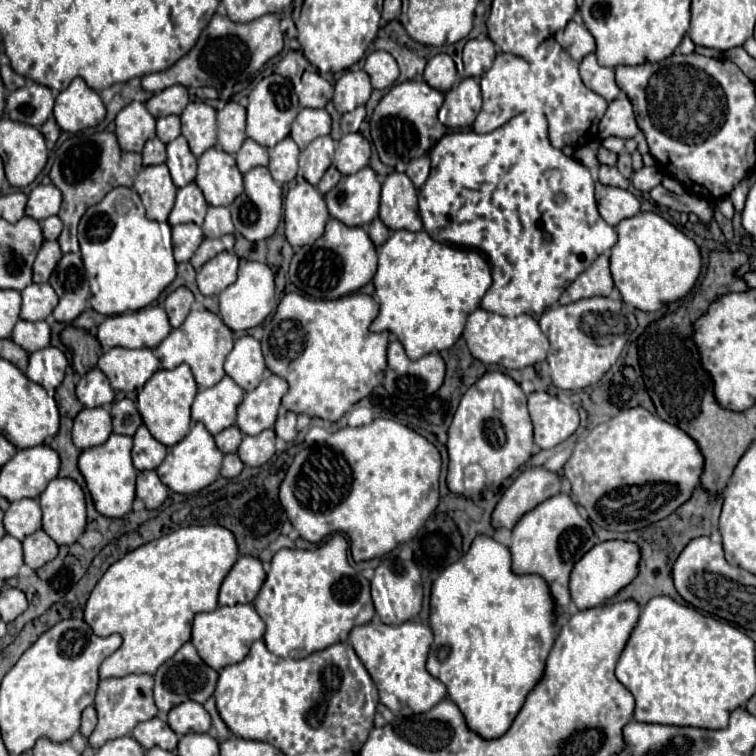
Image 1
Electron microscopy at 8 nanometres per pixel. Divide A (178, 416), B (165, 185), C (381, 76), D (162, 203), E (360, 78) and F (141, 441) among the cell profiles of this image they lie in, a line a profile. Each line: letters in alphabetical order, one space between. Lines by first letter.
A
B D
C
E
F

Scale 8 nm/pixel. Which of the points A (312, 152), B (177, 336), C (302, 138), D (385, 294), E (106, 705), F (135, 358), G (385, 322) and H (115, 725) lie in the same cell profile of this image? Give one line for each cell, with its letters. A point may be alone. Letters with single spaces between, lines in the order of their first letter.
A
B
C
D G
E H
F

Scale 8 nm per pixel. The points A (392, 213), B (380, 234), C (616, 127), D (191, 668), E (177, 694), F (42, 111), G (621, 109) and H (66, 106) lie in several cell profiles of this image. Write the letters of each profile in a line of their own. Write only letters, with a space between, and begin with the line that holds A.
A
B
C G
D E
F
H

